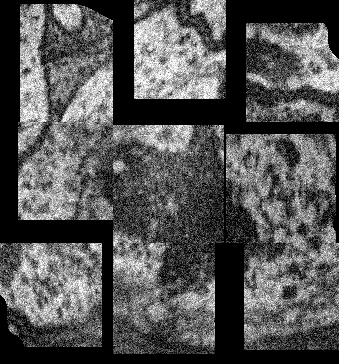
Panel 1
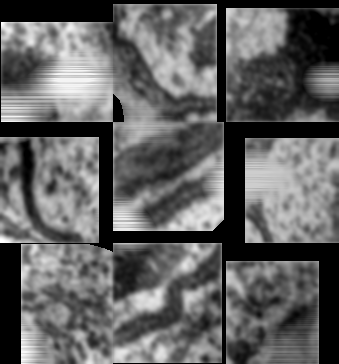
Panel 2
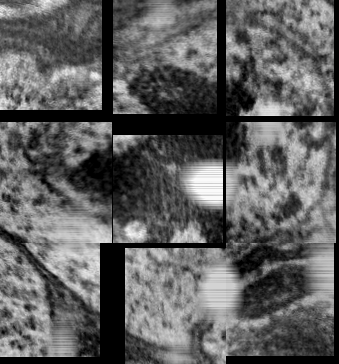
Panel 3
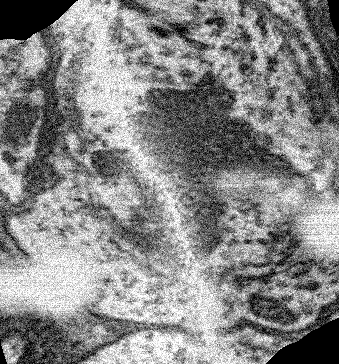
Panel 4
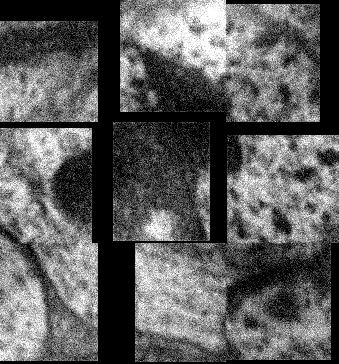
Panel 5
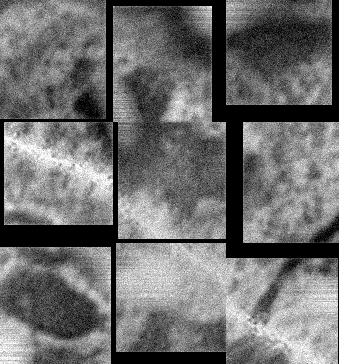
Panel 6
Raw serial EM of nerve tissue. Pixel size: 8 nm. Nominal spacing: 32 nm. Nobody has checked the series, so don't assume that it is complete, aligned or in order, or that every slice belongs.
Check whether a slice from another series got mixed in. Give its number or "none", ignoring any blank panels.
none

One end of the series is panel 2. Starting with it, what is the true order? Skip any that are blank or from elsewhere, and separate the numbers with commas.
2, 6, 3, 1, 4, 5

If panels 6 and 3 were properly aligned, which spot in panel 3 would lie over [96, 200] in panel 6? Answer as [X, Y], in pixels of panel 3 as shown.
[255, 226]

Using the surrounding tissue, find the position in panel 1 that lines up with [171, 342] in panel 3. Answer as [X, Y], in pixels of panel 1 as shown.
[147, 28]

